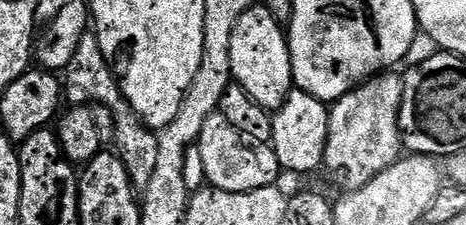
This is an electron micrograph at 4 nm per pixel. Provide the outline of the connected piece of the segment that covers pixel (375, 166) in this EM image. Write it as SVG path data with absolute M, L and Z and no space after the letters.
M382 73L365 80L360 87L349 91L342 99L332 104L329 112L329 128L327 129L327 143L325 145L325 161L323 171L329 174L329 179L342 192L357 191L367 181L371 181L383 169L397 162L403 151L401 130L399 129L399 109L403 101L403 78L397 73Z

